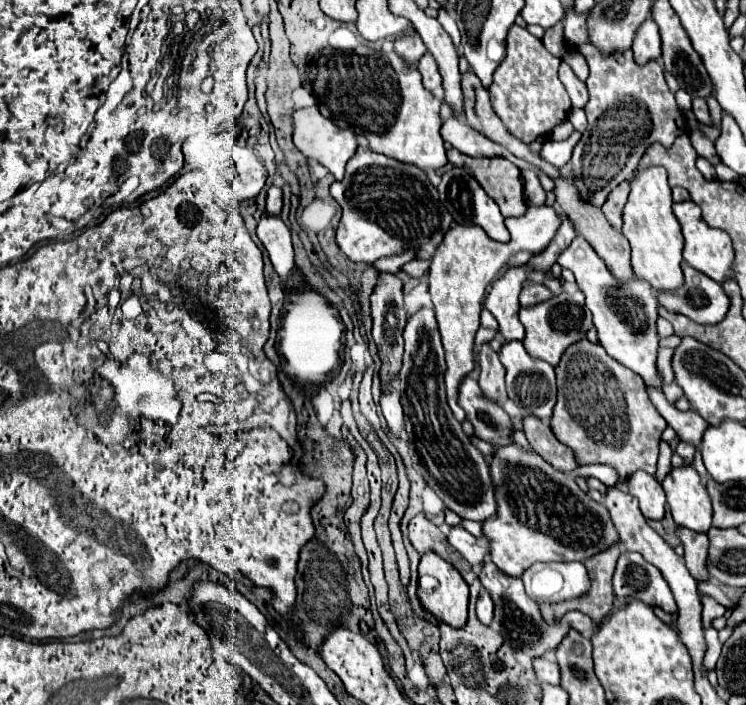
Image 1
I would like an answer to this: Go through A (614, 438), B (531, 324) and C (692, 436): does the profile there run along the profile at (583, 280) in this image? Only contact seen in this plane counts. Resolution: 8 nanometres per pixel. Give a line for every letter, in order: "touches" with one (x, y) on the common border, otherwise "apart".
A: touches (621, 364)
B: touches (587, 308)
C: touches (653, 385)

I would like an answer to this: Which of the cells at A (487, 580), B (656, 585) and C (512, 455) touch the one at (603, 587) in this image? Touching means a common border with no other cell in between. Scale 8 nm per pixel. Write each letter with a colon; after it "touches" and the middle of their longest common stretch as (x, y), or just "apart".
A: touches (582, 613)
B: touches (613, 573)
C: touches (602, 550)

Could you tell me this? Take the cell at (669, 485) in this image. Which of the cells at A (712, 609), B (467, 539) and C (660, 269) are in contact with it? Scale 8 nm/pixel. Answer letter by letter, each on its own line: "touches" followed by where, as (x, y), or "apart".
A: apart
B: apart
C: apart

